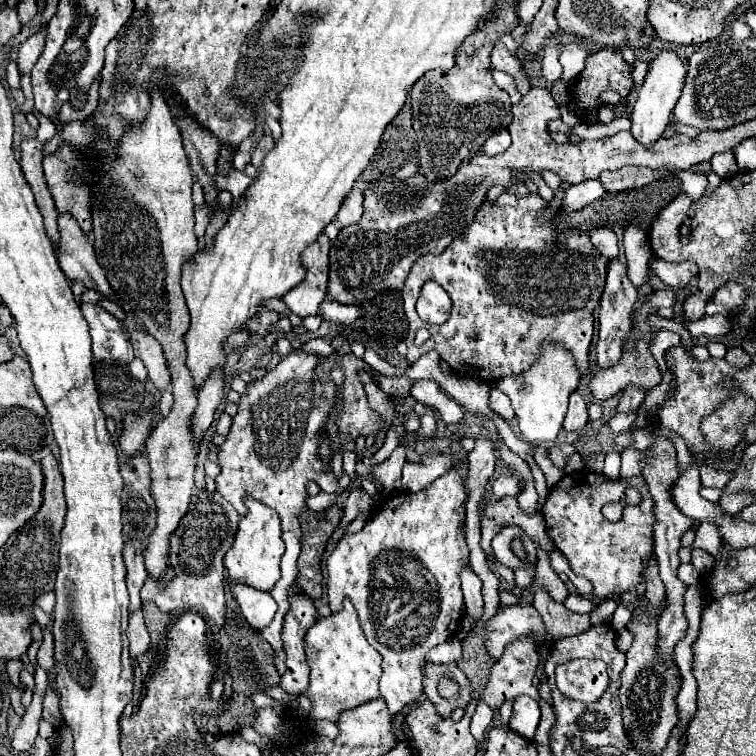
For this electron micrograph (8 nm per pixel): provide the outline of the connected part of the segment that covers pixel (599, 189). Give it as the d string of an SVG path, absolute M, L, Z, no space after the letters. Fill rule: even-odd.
M583 180L579 184L573 184L565 190L563 196L563 204L561 204L561 212L569 214L573 210L579 210L587 204L591 204L593 200L597 200L603 194L603 186L599 180Z

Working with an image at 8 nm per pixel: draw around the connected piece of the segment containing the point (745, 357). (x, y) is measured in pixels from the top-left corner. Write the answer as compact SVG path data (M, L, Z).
M741 346L729 348L725 355L725 359L735 368L746 368L752 363L750 356Z

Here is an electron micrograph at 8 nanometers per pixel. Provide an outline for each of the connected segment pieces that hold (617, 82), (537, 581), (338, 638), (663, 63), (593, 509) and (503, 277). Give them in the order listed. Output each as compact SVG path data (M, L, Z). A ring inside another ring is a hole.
M601 48L595 54L589 54L585 60L585 68L583 72L575 78L575 86L571 86L573 90L569 90L569 108L573 108L583 122L599 122L599 108L603 108L605 104L601 102L601 92L605 90L613 90L621 96L621 102L611 104L615 118L621 118L627 114L627 100L629 100L629 92L633 90L633 78L631 78L631 66L623 60L623 56L617 50L611 48Z
M537 548L537 566L535 566L535 578L533 582L525 588L529 592L545 590L555 602L563 602L567 598L567 588L555 574L555 570L549 566L549 556L545 550Z
M345 602L339 614L317 620L305 634L305 656L311 668L309 688L303 692L311 700L311 720L337 722L337 714L349 708L357 708L363 702L379 698L381 678L381 654L367 642L355 608Z
M659 50L655 54L655 58L649 62L649 72L645 76L643 86L637 92L637 100L635 100L635 106L631 112L631 122L633 122L631 134L635 136L637 142L641 142L641 144L655 142L661 136L661 132L671 124L671 110L681 96L685 78L687 78L685 62L675 52Z
M591 470L567 474L551 488L543 506L543 518L553 546L567 558L577 576L593 584L593 596L597 600L617 600L619 594L641 584L643 570L653 554L653 526L657 522L655 502L643 476L611 480ZM625 486L633 486L641 492L643 502L639 506L625 504ZM607 502L623 504L623 518L619 522L603 518L601 508Z
M505 192L493 204L485 200L479 208L479 214L475 216L475 222L465 230L463 238L451 242L451 246L447 246L447 250L439 256L425 254L415 262L401 292L405 316L409 320L409 332L405 340L409 364L435 348L441 360L451 366L453 374L491 382L529 370L529 366L539 360L541 346L545 342L557 342L571 352L581 378L589 374L593 312L603 292L607 260L595 250L595 246L591 246L587 234L579 234L577 230L571 230L571 234L555 234L551 220L539 222L539 212L543 208L547 208L547 202L537 192L531 192L529 196L515 196ZM427 280L435 280L439 286L443 286L443 290L453 300L451 316L441 326L423 322L415 312L419 290Z

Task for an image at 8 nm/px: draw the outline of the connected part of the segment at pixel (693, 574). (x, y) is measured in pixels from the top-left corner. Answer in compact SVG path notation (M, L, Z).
M691 563L681 564L679 568L679 578L681 578L683 582L687 582L687 586L691 586L691 584L697 584L699 572L695 570Z

